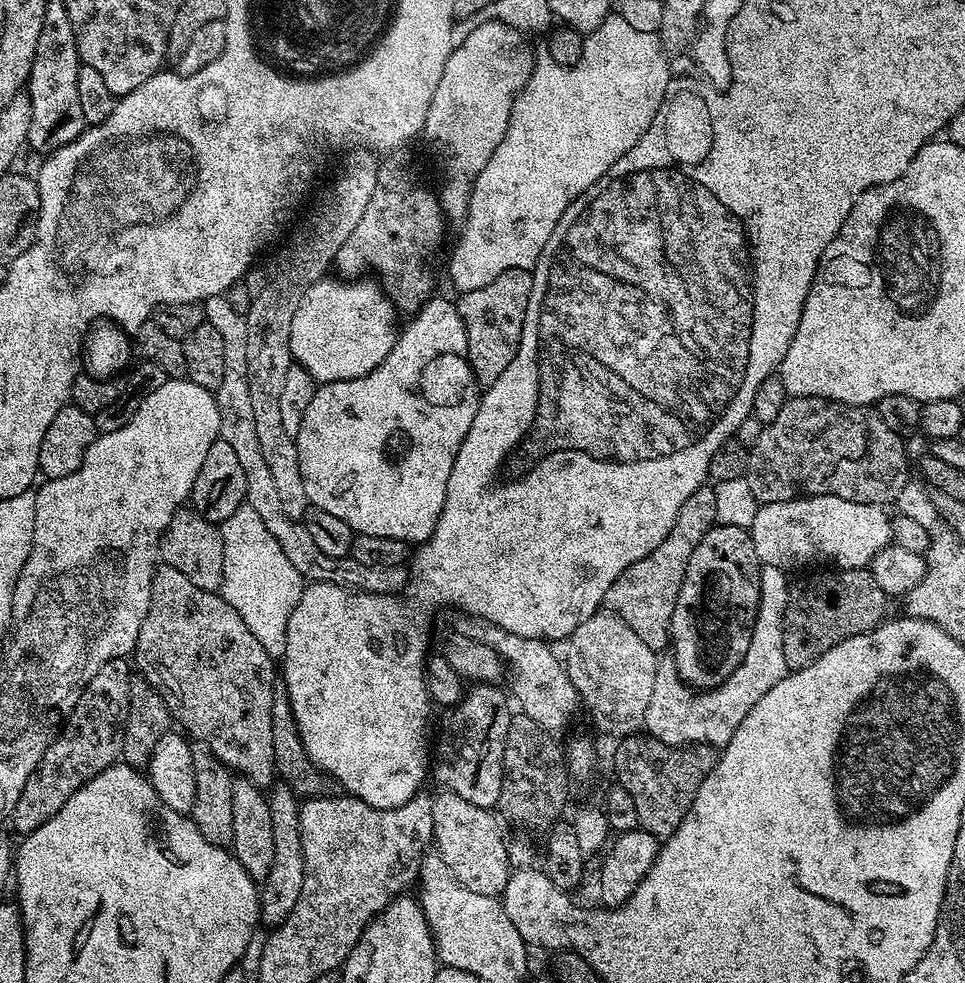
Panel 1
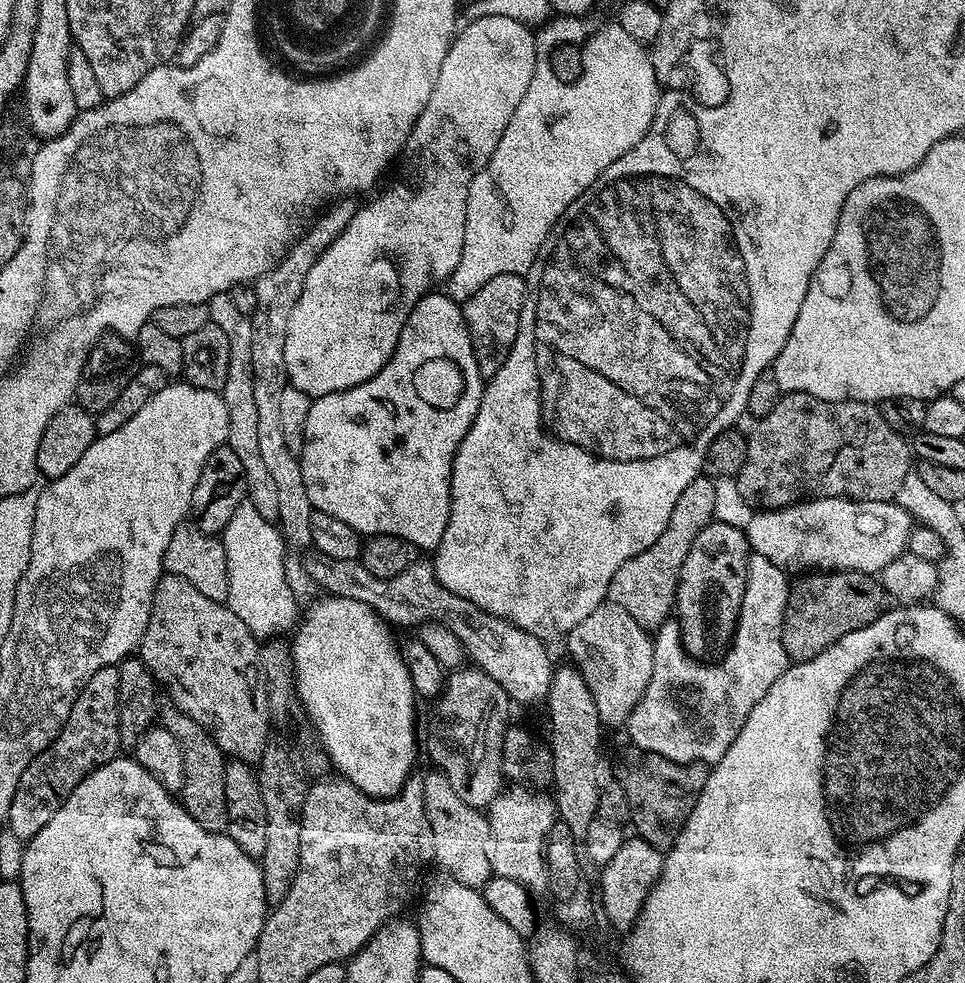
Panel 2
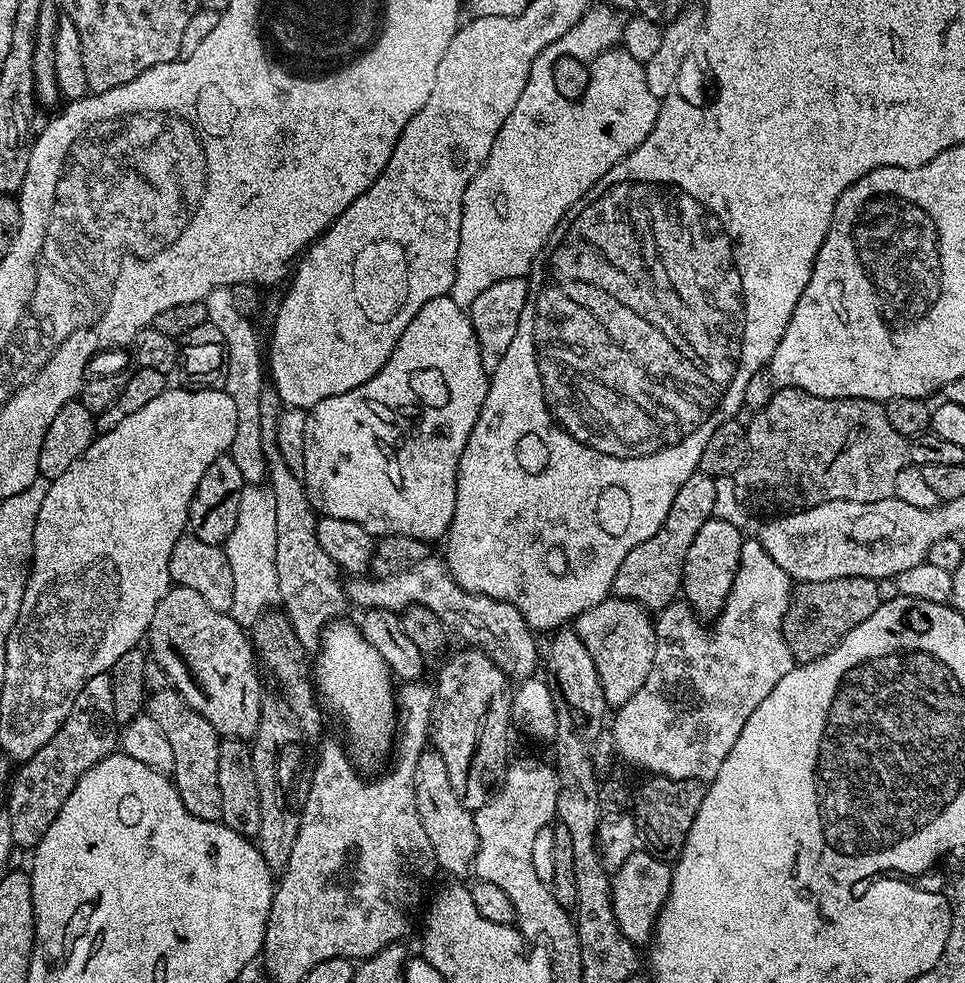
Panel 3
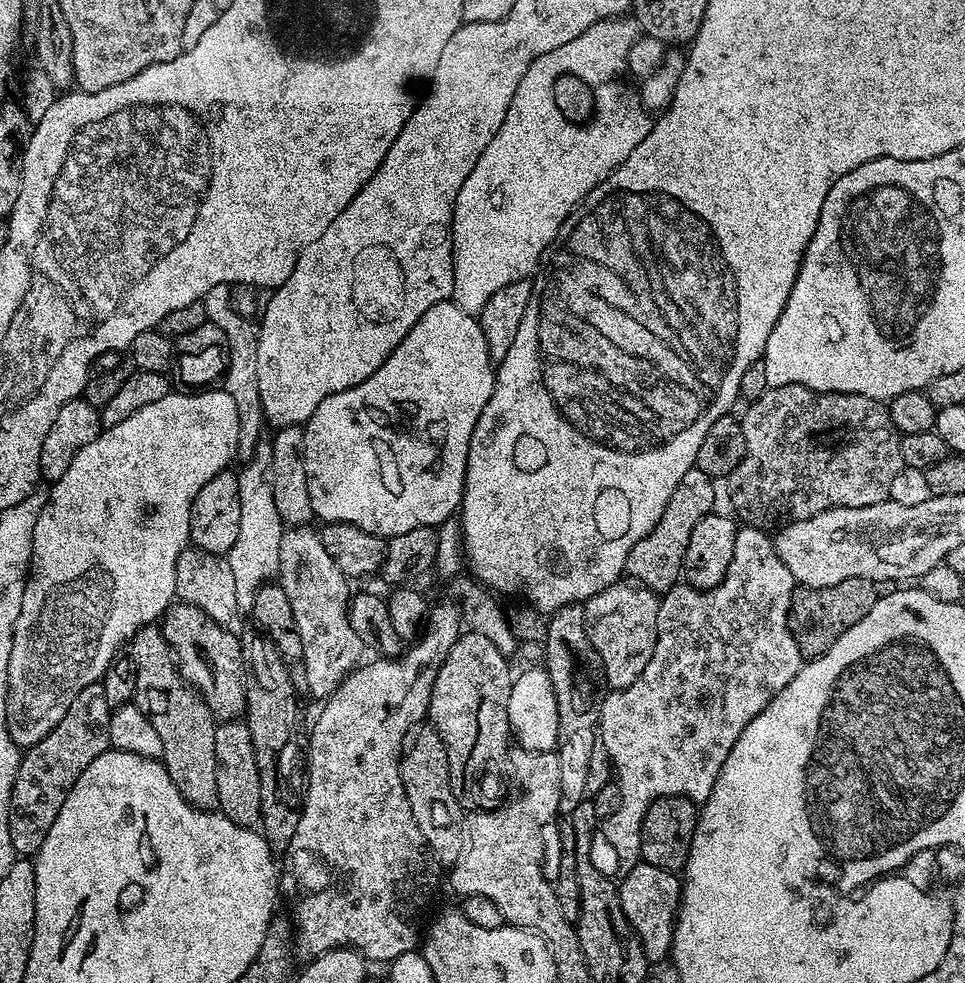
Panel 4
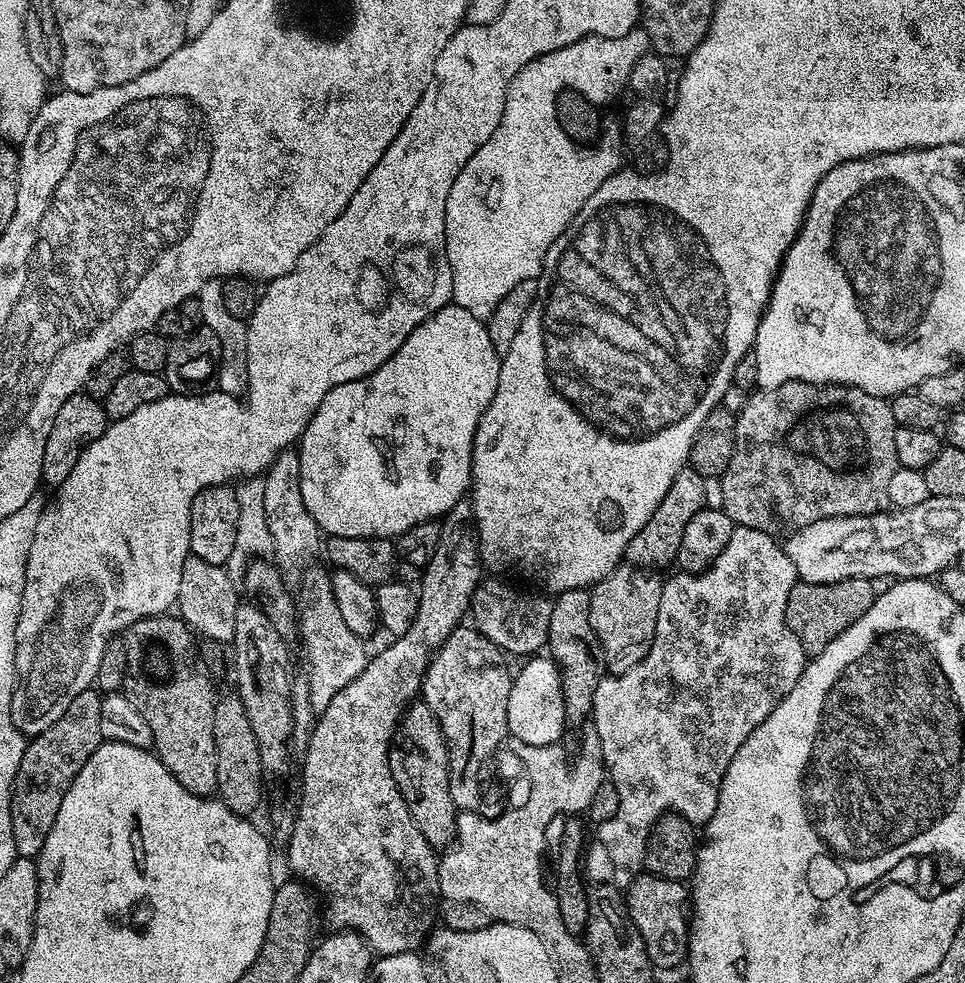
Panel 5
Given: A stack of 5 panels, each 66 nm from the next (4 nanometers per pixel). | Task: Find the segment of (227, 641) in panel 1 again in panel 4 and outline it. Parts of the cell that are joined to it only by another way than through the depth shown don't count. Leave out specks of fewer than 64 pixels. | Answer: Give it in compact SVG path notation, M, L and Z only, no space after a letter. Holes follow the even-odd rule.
M173 603L162 617L162 631L176 658L176 668L191 684L212 715L221 721L239 717L244 712L244 663L240 653L240 638L225 625L214 622L198 606Z

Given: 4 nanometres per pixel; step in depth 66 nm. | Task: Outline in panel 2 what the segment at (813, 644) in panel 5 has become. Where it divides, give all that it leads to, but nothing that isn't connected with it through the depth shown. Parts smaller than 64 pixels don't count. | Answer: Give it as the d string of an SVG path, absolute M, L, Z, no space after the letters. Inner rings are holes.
M821 572L804 574L788 589L784 621L780 627L782 646L789 661L801 664L834 646L846 634L862 630L885 611L886 593L879 579L866 572Z

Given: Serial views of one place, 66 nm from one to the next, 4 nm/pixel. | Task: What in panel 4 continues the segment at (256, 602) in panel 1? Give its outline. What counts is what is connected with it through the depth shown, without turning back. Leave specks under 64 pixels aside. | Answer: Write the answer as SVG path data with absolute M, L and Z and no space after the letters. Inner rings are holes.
M257 454L243 465L244 469L238 472L238 506L242 508L242 515L238 522L238 539L228 551L226 557L230 571L234 574L234 590L238 593L238 609L241 613L248 614L252 611L252 603L262 585L271 581L279 573L278 546L282 542L282 534L286 527L281 520L278 508L274 506L274 474L272 461L267 455Z

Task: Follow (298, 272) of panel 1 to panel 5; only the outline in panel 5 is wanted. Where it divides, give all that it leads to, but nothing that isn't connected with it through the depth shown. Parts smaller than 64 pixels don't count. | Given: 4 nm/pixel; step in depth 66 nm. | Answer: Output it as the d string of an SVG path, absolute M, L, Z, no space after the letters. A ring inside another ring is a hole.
M312 568L304 580L304 602L298 606L298 634L303 640L304 652L308 655L308 685L310 686L310 706L319 714L330 706L334 694L350 686L358 674L368 665L370 652L364 649L365 641L346 626L338 602L334 602L331 575L320 568Z

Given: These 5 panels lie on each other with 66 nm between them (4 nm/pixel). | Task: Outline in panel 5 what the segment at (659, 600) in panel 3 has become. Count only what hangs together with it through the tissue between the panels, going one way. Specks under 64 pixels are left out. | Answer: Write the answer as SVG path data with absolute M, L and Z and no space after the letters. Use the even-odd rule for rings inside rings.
M685 466L674 478L674 482L670 482L670 490L666 490L666 498L662 498L662 502L658 502L658 510L654 510L654 514L650 514L650 522L646 522L646 526L642 526L642 530L638 530L638 534L634 534L634 538L630 538L630 546L626 546L624 551L624 560L638 568L653 570L664 570L667 564L671 565L678 554L682 534L686 531L686 522L690 522L690 518L694 518L694 514L698 514L698 510L705 508L706 498L707 483L705 477L698 475L691 466Z

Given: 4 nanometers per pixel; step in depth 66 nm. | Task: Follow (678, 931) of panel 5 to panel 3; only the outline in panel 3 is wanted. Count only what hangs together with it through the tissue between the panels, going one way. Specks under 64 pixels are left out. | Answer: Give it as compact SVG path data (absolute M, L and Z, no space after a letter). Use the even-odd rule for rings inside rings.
M633 850L630 858L626 858L626 862L622 862L622 866L618 866L611 873L614 918L618 922L618 930L622 930L622 934L626 934L632 944L651 945L656 920L670 894L672 870L673 865L669 861L659 860L652 852Z

